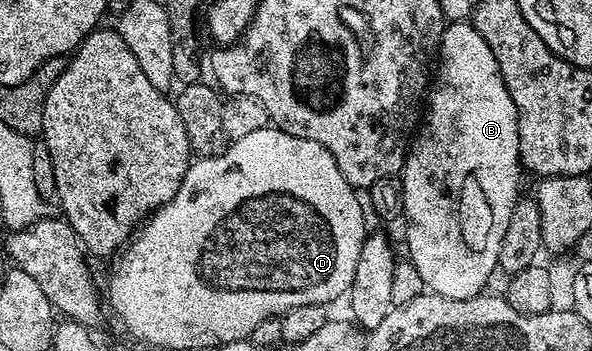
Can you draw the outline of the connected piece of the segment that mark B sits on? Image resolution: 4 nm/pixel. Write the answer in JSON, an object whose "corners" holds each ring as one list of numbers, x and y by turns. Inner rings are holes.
{"corners":[[452,20,445,25,444,35,440,38,440,49,438,51,438,69,434,74,434,85,426,98,428,110,423,115,424,127,419,127,418,133,411,139,408,147,408,157,404,160,402,181,404,184,404,212,403,217,408,218,408,254,407,257,418,268,425,287,431,293,441,294,454,300,466,300,475,298,477,294,485,289,484,286,492,278,492,273,497,273,500,261,498,252,502,244,502,236,506,236,506,224,510,224,512,209,518,197,516,191,516,177,522,174,520,165,520,137,518,136,518,116,514,108,514,100,506,88,506,84,500,75,498,60,494,60,494,52,490,52,490,46,476,27,468,20]]}

